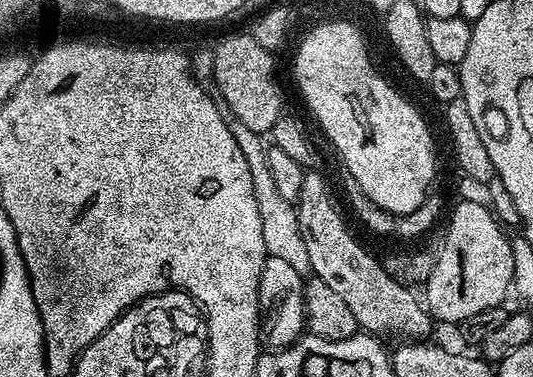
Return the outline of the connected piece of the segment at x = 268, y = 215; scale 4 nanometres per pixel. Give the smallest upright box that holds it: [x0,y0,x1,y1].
[227,116,310,274]

